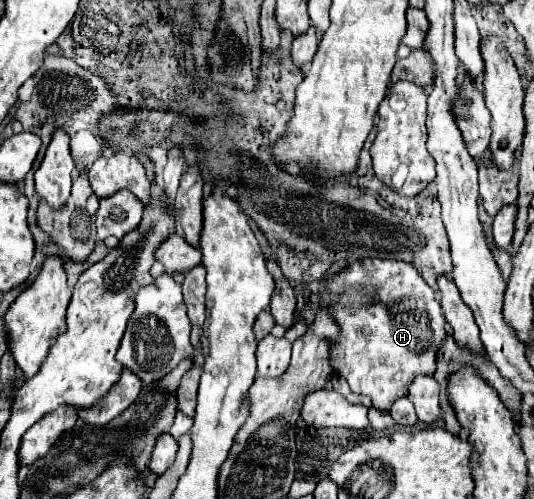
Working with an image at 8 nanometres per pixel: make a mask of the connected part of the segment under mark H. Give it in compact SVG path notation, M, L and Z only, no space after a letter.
M364 259L354 261L340 275L330 277L320 283L322 303L318 309L332 311L336 323L340 323L342 335L338 343L332 347L332 367L344 377L352 389L352 393L368 395L372 399L372 407L378 411L390 411L392 403L408 393L408 387L416 375L434 375L436 371L436 351L446 333L444 313L434 289L430 289L420 273L404 263L404 261L380 261L380 259Z

